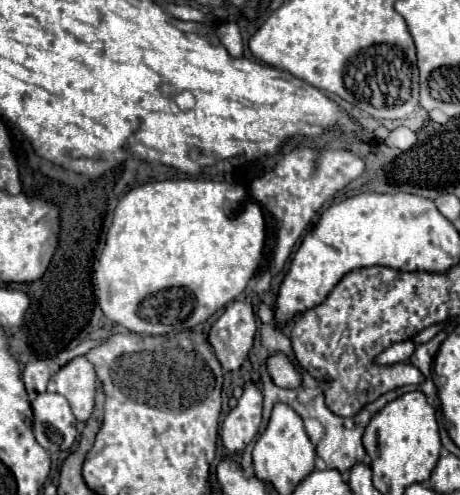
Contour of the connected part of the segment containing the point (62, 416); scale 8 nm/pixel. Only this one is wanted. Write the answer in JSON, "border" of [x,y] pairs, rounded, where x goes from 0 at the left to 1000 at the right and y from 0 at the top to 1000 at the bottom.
{"border":[[[98,792],[67,812],[67,824],[76,889],[107,913],[150,909],[167,885],[167,848],[150,824],[150,812],[133,796]]]}

